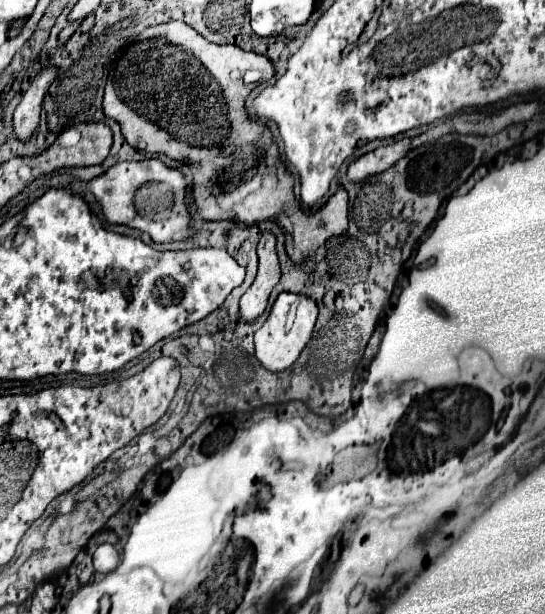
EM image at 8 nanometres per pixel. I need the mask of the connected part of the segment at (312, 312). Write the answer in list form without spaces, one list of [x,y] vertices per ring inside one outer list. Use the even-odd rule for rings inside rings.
[[[280,293],[272,311],[270,311],[270,317],[266,319],[266,323],[254,335],[256,359],[266,369],[270,369],[274,373],[288,369],[300,357],[302,349],[310,341],[316,317],[318,317],[318,305],[312,297],[296,295],[296,293]]]

